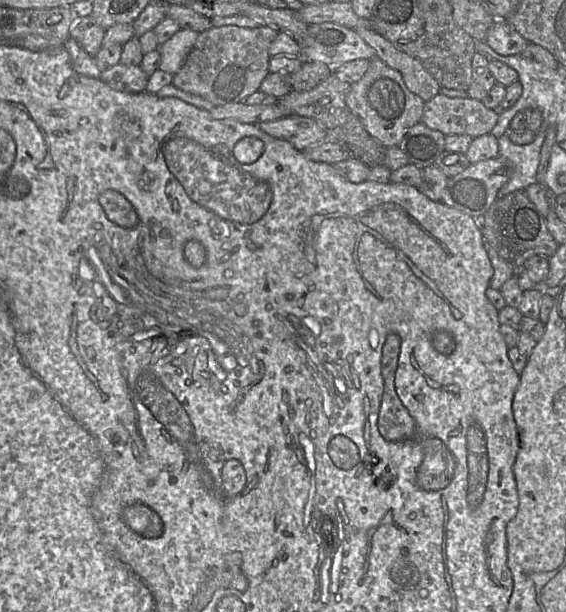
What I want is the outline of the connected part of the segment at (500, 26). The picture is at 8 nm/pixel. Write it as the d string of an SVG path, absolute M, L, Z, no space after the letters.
M496 19L489 29L485 43L503 56L520 55L529 42L506 20Z

